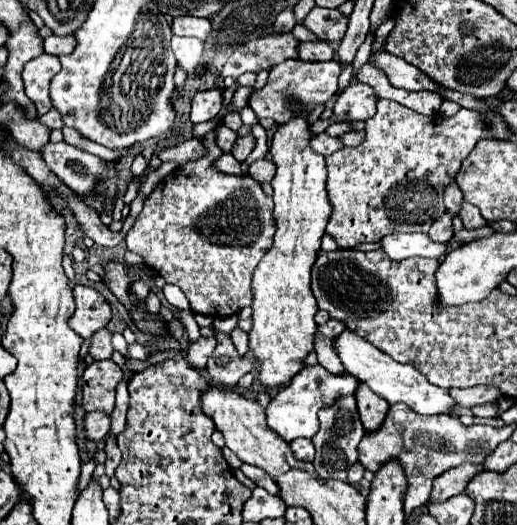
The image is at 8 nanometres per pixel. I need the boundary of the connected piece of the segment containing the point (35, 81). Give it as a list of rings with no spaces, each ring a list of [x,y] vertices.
[[[40,55],[30,59],[24,65],[22,77],[24,77],[24,87],[26,87],[26,95],[34,101],[38,115],[44,115],[52,109],[50,97],[48,97],[48,85],[50,79],[60,71],[60,61],[54,55]]]

